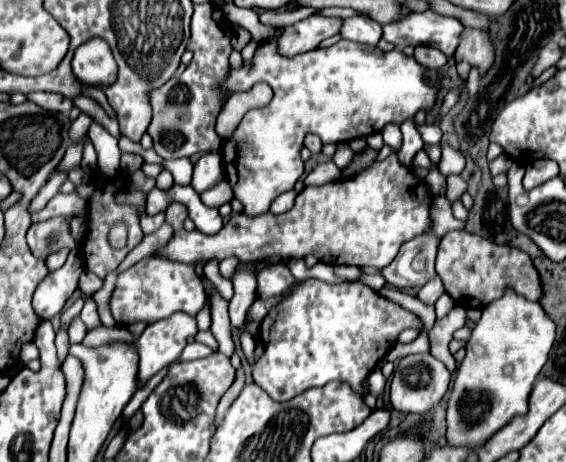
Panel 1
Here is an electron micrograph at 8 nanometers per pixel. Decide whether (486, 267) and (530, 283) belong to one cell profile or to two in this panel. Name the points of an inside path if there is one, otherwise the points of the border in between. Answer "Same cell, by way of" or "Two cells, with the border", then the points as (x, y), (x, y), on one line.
Same cell, by way of (508, 271)

